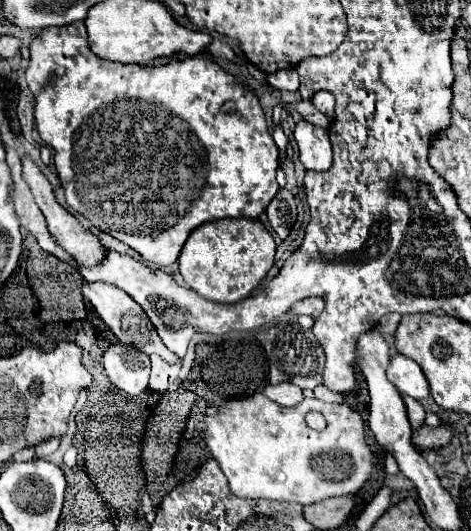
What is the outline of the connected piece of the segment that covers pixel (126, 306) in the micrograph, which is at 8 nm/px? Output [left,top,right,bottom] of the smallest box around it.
[82,282,180,364]

